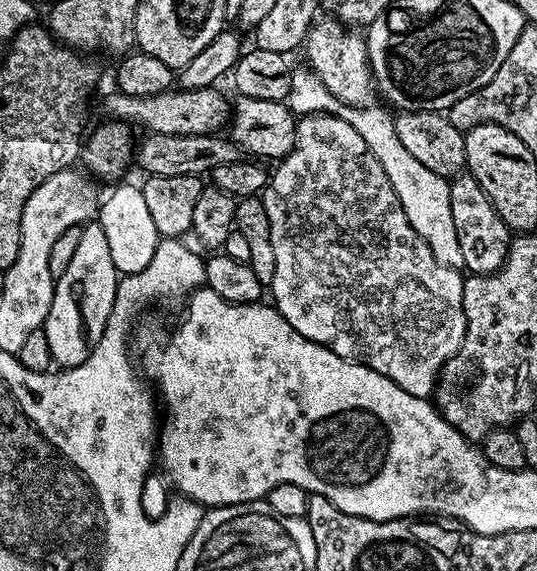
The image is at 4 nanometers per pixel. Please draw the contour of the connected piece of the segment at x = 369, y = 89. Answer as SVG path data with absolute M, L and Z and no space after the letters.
M332 16L323 18L314 21L303 43L303 55L309 61L306 62L308 69L319 76L319 80L323 80L323 84L327 84L327 88L347 105L370 105L375 98L375 86L365 38L357 35L360 33L356 29L346 26L344 22L338 22Z

